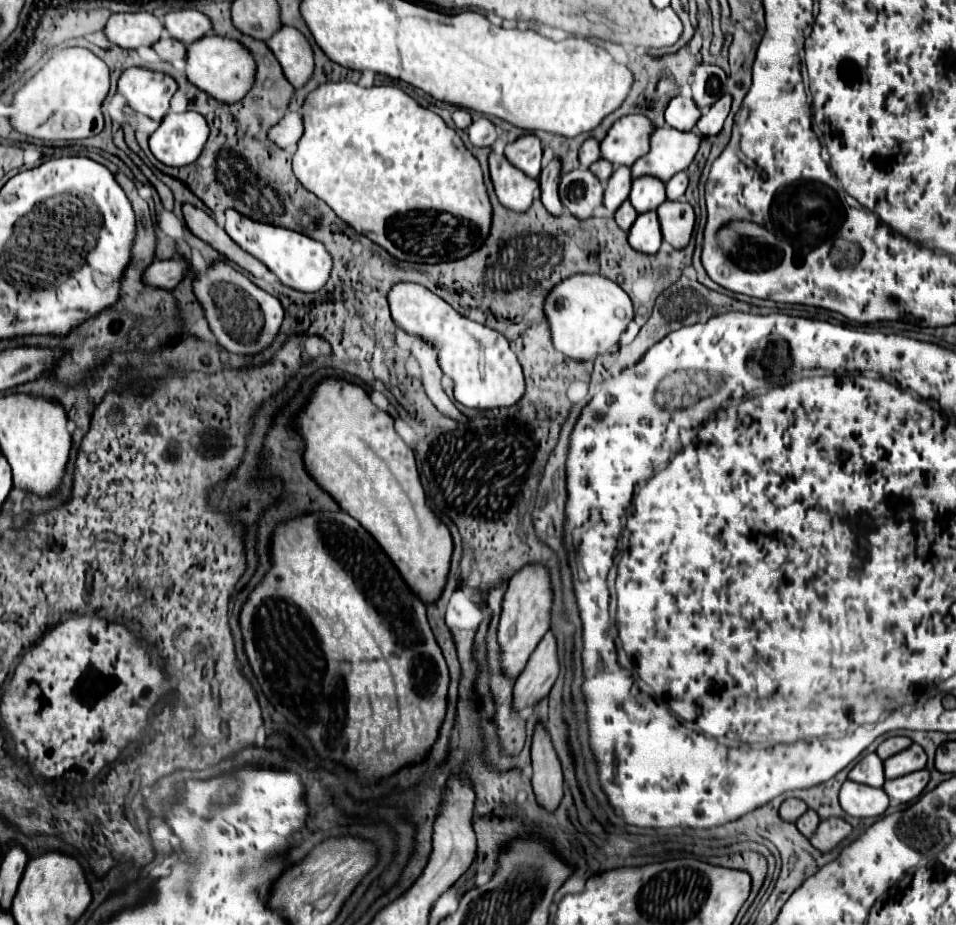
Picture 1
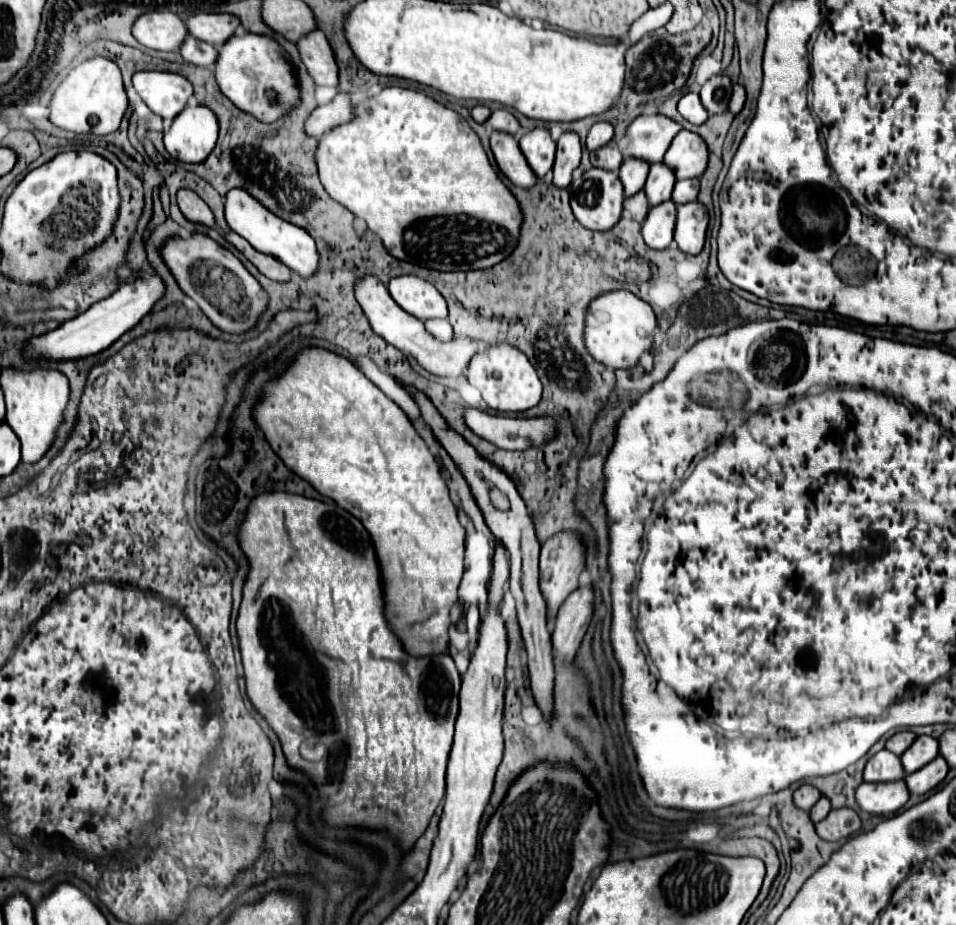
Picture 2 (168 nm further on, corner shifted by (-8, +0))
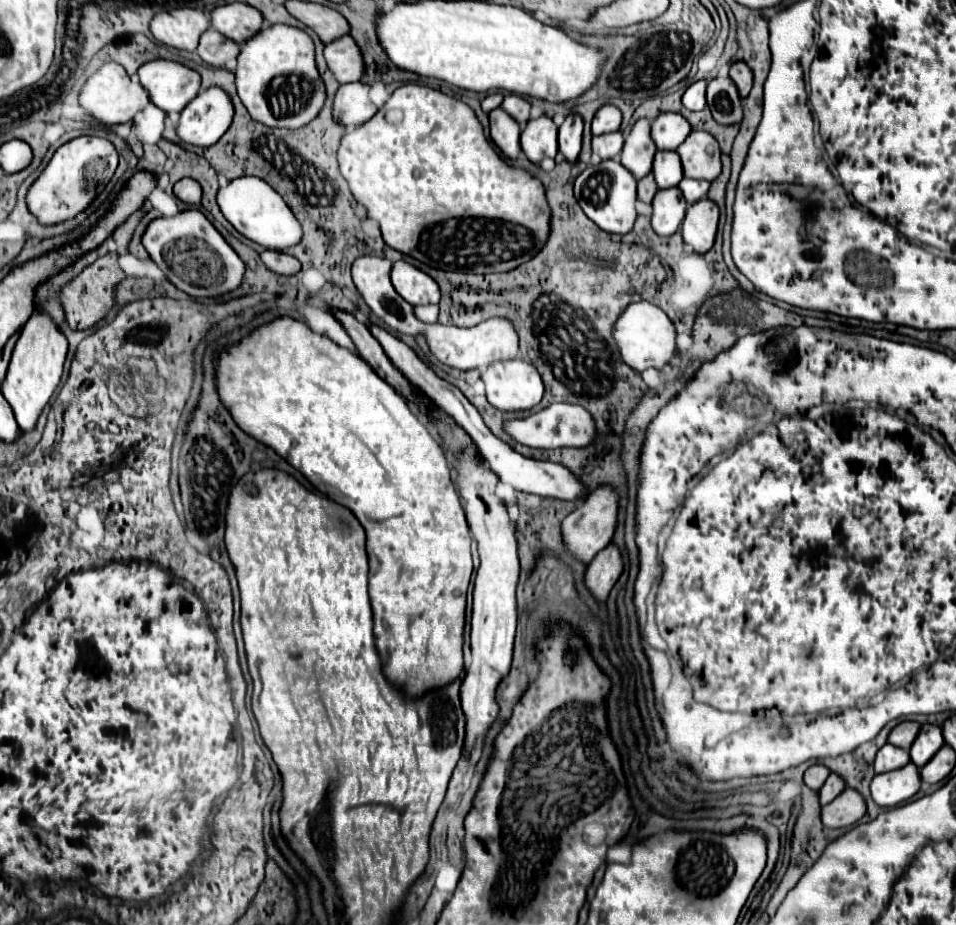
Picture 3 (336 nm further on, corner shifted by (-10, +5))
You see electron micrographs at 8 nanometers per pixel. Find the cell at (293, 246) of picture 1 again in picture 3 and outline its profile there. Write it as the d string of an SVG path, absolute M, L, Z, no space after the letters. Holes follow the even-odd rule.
M239 177L229 181L217 193L217 203L225 219L247 239L267 247L267 249L283 249L297 245L301 241L301 227L287 203L279 197L275 189L263 183L259 177Z

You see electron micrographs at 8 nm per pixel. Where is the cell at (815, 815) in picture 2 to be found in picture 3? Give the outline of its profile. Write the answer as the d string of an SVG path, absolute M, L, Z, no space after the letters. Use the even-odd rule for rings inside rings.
M831 773L831 775L827 777L827 781L825 781L825 785L823 785L821 791L819 791L821 805L831 803L839 793L843 793L843 789L845 789L845 781L843 781L843 777L839 777L837 773Z

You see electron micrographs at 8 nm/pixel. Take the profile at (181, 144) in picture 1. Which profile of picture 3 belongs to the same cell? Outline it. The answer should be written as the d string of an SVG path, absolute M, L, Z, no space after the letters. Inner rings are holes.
M209 87L181 111L177 135L189 145L209 147L229 129L233 113L231 97L221 87Z

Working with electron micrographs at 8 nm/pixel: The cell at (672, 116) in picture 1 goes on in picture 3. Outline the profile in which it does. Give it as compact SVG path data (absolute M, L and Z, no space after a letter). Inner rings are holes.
M695 81L683 95L683 105L691 111L701 111L705 107L705 89L707 81Z

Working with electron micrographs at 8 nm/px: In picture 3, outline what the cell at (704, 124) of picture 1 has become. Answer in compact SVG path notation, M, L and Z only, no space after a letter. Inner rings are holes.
M735 61L729 69L729 77L735 81L735 85L739 89L739 95L747 97L749 91L751 91L751 85L753 85L753 73L747 67L747 63L745 61Z

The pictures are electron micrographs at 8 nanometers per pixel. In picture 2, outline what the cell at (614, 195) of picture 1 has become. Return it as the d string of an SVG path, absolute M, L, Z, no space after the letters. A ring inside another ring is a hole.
M625 158L623 160L621 170L619 170L619 178L621 178L623 190L625 190L625 198L643 190L647 174L649 174L649 164L647 162L637 160L637 158Z

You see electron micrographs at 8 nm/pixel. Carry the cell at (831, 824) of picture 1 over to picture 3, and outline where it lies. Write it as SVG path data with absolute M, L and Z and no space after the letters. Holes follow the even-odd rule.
M845 789L839 797L827 803L821 811L823 825L827 827L849 827L865 815L865 799L855 789Z

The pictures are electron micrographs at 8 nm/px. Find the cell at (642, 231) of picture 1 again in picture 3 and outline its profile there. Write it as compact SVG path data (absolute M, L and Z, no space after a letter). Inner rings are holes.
M679 187L675 189L659 189L653 197L653 217L651 225L655 233L667 237L673 235L685 217L685 201L679 193Z

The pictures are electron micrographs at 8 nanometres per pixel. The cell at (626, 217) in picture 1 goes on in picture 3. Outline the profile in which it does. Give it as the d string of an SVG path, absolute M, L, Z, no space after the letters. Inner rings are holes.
M651 173L643 179L639 179L639 185L637 185L637 195L639 195L639 201L643 203L651 203L651 199L655 197L657 193L657 185L655 185L655 177L651 177Z

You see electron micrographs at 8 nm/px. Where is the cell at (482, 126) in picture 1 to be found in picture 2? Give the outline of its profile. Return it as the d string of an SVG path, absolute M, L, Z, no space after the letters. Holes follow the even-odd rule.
M505 108L495 110L495 112L489 116L487 126L489 126L491 130L507 132L507 134L515 134L515 132L519 130L519 122L517 122L515 116L513 116L509 110L505 110Z

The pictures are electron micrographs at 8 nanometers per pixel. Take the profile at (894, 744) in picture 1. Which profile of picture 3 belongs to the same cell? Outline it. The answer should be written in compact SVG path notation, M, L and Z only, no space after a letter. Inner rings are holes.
M903 721L899 723L891 733L889 733L889 743L897 745L901 749L909 749L911 743L915 741L917 733L919 733L919 723L917 721Z

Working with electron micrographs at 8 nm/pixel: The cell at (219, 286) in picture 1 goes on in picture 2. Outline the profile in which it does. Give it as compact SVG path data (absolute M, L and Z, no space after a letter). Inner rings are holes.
M203 234L191 238L169 238L161 250L163 260L175 274L181 290L193 298L203 314L227 334L245 334L253 330L269 306L269 298L261 298L261 284L247 272L239 258L215 240Z

